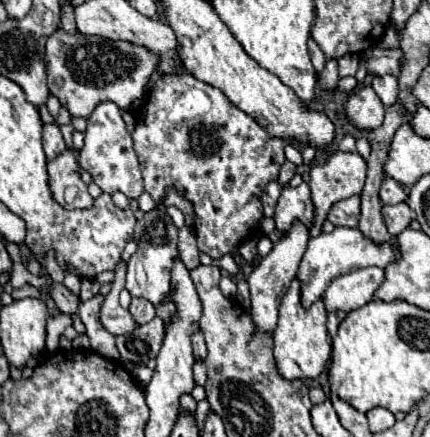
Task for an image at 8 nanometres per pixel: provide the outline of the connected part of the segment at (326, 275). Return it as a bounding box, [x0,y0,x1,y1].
[297,227,397,309]

